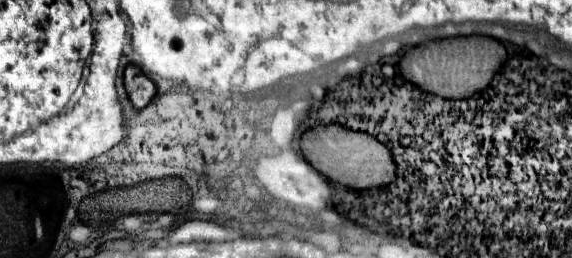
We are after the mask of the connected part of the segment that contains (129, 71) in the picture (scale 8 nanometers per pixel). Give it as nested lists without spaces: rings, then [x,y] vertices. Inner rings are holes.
[[[129,64],[125,68],[125,88],[127,88],[127,94],[131,98],[131,102],[137,106],[137,108],[143,108],[151,102],[151,98],[157,94],[157,86],[155,82],[151,82],[139,66],[135,64]]]

